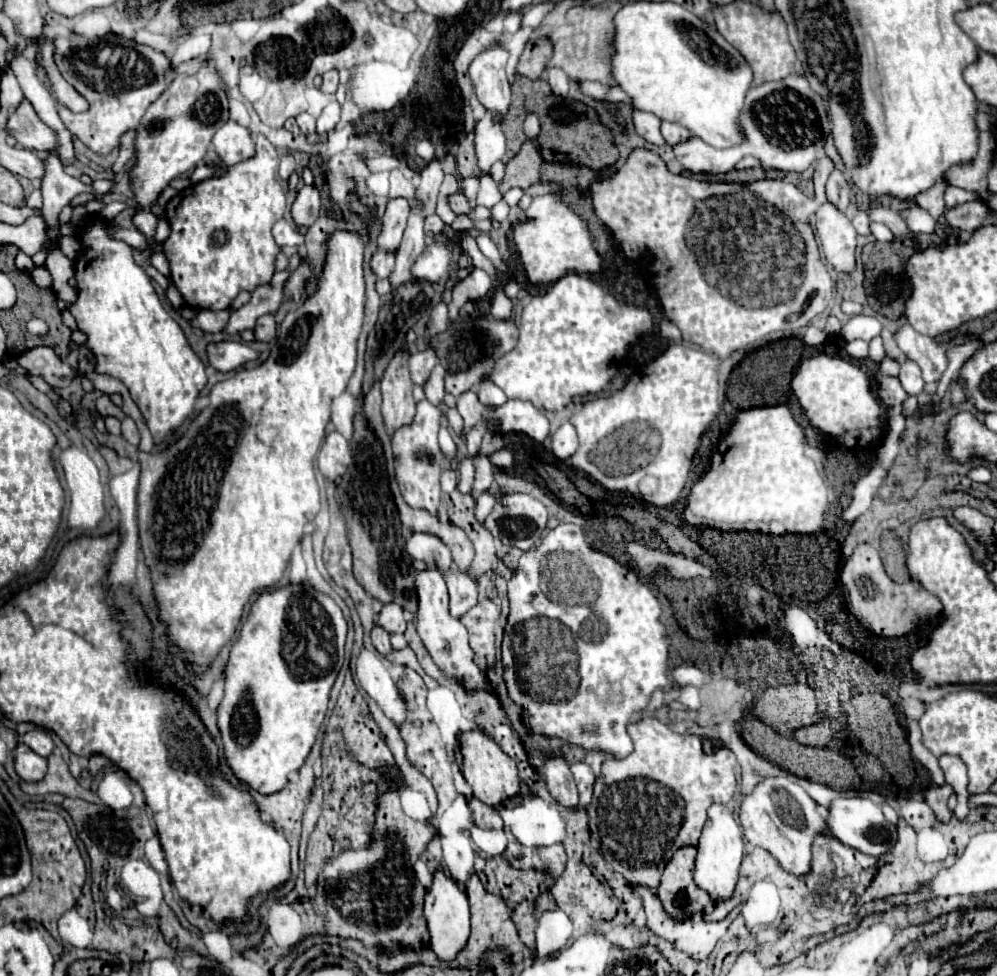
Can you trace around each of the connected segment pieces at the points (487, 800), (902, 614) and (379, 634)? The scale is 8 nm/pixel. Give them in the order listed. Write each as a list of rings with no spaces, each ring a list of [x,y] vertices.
[[[478,728],[460,732],[460,754],[462,754],[462,774],[472,788],[472,794],[484,804],[498,806],[504,798],[512,798],[520,792],[520,776],[516,762],[502,752],[502,748],[488,738]]]
[[[868,542],[858,544],[850,554],[850,558],[846,560],[842,570],[842,586],[846,586],[844,600],[848,610],[860,620],[864,628],[886,638],[908,634],[924,620],[936,618],[942,608],[940,600],[934,598],[930,592],[926,592],[922,586],[918,586],[918,582],[912,580],[904,584],[892,582],[882,568],[878,550]]]
[[[374,624],[370,638],[372,638],[372,644],[376,646],[376,650],[378,650],[380,654],[388,654],[388,652],[392,650],[390,634],[388,634],[388,632],[384,632],[384,628],[380,628],[378,624]]]

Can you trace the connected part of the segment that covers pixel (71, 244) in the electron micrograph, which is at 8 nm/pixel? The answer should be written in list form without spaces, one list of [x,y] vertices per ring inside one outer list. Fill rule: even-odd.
[[[62,236],[62,250],[64,250],[64,254],[68,258],[76,258],[76,254],[78,254],[80,248],[82,248],[80,240],[76,240],[74,236]]]

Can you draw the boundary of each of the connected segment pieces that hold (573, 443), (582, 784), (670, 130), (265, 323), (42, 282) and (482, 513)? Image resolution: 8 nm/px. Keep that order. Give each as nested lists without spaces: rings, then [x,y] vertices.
[[[570,422],[560,424],[552,434],[550,446],[552,446],[554,456],[558,456],[560,460],[568,460],[578,448],[578,436],[576,436],[574,426]]]
[[[574,762],[570,766],[570,770],[574,774],[574,780],[576,780],[576,786],[578,786],[578,792],[580,792],[580,806],[584,806],[592,798],[594,772],[592,772],[592,768],[586,762]]]
[[[662,122],[660,130],[662,130],[662,136],[664,136],[666,144],[670,144],[670,146],[674,146],[674,144],[690,138],[688,128],[684,128],[680,124],[674,124],[674,122]]]
[[[264,314],[256,320],[256,328],[254,328],[254,338],[258,342],[270,342],[276,334],[276,322],[272,314]]]
[[[34,268],[32,270],[32,280],[38,286],[46,286],[46,288],[52,286],[52,276],[50,276],[50,272],[46,268]]]
[[[482,492],[482,494],[476,498],[476,518],[478,518],[480,522],[484,522],[486,516],[492,512],[494,502],[496,502],[496,498],[494,498],[490,492]]]

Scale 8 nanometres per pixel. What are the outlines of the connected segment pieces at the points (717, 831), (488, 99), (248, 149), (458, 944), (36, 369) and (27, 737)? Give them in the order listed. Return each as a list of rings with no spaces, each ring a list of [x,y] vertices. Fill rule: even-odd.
[[[712,804],[708,808],[708,820],[704,824],[700,842],[698,842],[698,856],[696,856],[696,870],[694,870],[694,882],[704,888],[712,900],[726,900],[732,896],[736,878],[738,878],[738,866],[744,858],[744,840],[740,826],[734,820],[734,814],[724,804]]]
[[[492,44],[486,50],[482,50],[468,68],[478,100],[484,104],[484,108],[498,112],[500,116],[506,114],[512,96],[506,78],[508,56],[510,52],[504,46]]]
[[[228,120],[214,136],[212,140],[220,160],[226,164],[226,166],[232,166],[232,164],[238,164],[238,162],[244,162],[248,158],[252,158],[256,154],[256,146],[254,146],[254,140],[248,132],[248,128]]]
[[[440,868],[434,872],[432,886],[426,890],[424,916],[428,920],[432,950],[436,952],[436,956],[440,960],[452,960],[468,942],[468,936],[470,936],[470,908],[468,908],[468,896],[460,888],[460,884]]]
[[[32,348],[18,358],[18,364],[34,376],[42,376],[52,388],[66,388],[74,372],[64,364],[52,348]]]
[[[30,730],[30,732],[26,732],[24,736],[22,736],[22,742],[26,744],[26,746],[30,746],[36,754],[40,754],[40,756],[48,756],[50,752],[52,752],[52,748],[54,748],[54,742],[52,742],[52,738],[50,738],[50,734],[46,732],[46,730]]]

